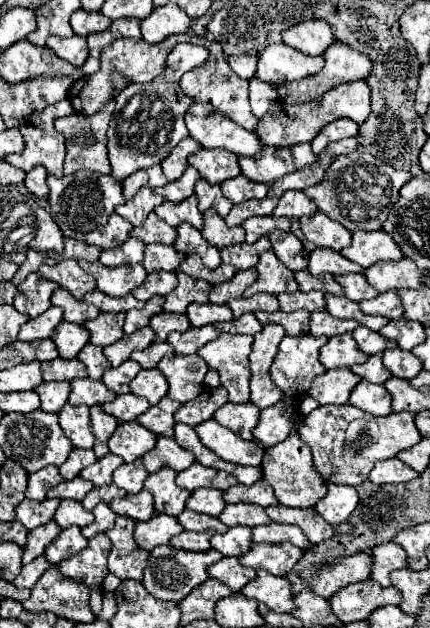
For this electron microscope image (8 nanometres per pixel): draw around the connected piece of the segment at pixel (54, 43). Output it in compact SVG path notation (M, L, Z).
M50 36L46 46L54 50L54 54L74 66L82 66L84 60L88 58L88 44L86 38L82 36L70 36L70 38L60 38L60 36Z

